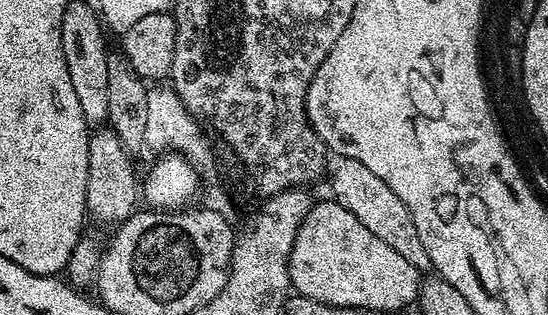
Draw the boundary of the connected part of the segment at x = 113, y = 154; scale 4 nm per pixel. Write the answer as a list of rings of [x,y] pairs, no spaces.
[[[102,125],[91,130],[86,186],[86,209],[91,220],[117,225],[134,214],[140,203],[140,175],[134,172],[134,163],[130,159],[133,159],[131,152],[124,149],[120,137],[116,137],[109,126]]]

